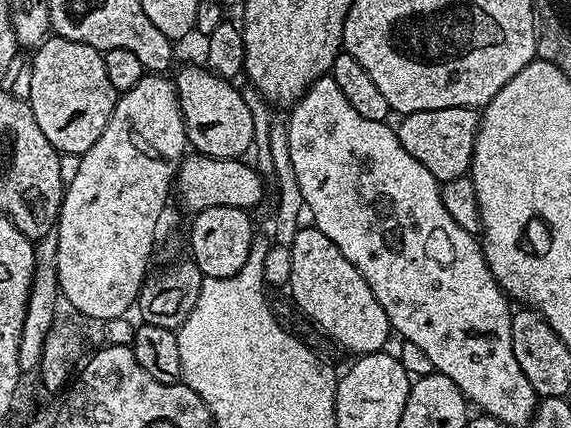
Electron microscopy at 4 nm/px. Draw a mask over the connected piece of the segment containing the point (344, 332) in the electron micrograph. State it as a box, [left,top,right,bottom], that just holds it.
[288,225,392,357]

